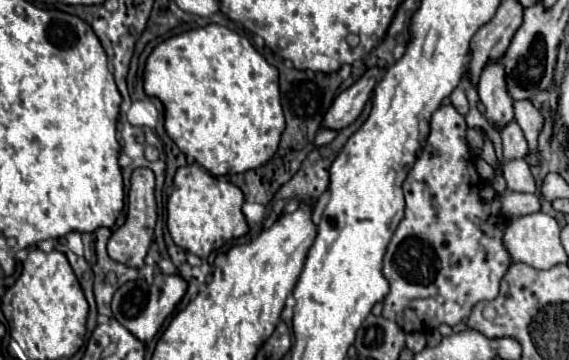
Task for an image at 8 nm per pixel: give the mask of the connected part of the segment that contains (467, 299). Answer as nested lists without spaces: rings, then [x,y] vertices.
[[[441,106],[433,116],[431,116],[431,132],[427,136],[427,142],[419,154],[419,158],[415,160],[413,168],[409,170],[405,182],[403,182],[403,194],[405,194],[405,216],[403,220],[399,222],[389,246],[387,246],[387,252],[385,252],[385,260],[383,260],[383,274],[385,278],[389,280],[391,284],[391,290],[389,294],[383,298],[383,316],[385,318],[391,318],[395,320],[405,332],[415,332],[415,330],[431,330],[431,328],[437,328],[439,324],[449,324],[449,326],[457,326],[461,320],[465,320],[473,306],[477,302],[483,302],[483,300],[493,300],[497,294],[499,294],[499,282],[505,274],[505,270],[511,266],[511,260],[509,260],[509,254],[503,246],[503,228],[507,228],[507,220],[501,216],[499,212],[499,200],[491,200],[491,202],[485,202],[481,200],[479,196],[479,190],[483,188],[483,180],[481,176],[477,174],[475,170],[475,158],[473,154],[467,150],[467,140],[465,140],[465,132],[467,132],[467,124],[465,124],[465,118],[453,108],[453,106]]]

